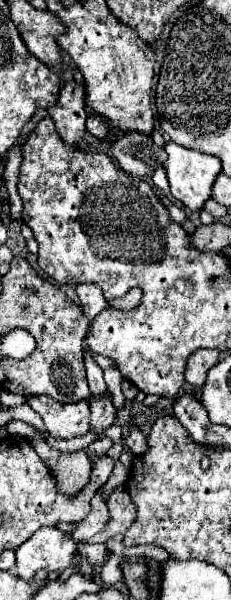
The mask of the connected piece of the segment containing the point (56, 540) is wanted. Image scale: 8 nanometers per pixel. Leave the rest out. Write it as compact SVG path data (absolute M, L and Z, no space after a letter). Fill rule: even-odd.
M42 528L16 548L16 574L28 582L38 570L64 570L74 560L80 562L76 572L92 580L94 568L78 556L78 542L72 540L68 532L60 532L58 528Z

